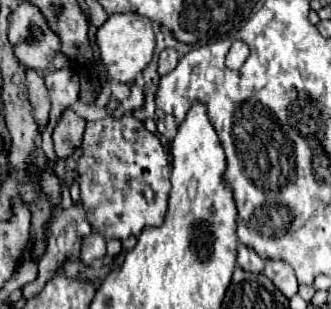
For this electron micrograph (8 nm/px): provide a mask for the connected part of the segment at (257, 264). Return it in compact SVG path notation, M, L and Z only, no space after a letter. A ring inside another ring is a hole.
M238 245L238 265L250 273L260 273L264 269L264 259L250 247Z

